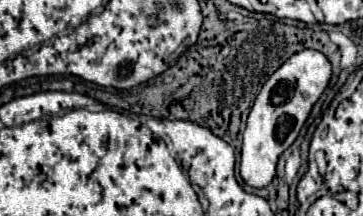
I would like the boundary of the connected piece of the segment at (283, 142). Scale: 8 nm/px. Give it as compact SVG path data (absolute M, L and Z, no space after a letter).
M303 50L291 56L261 88L247 118L241 150L241 178L247 186L265 188L275 178L279 156L297 140L313 104L319 100L331 78L331 64L317 50Z

